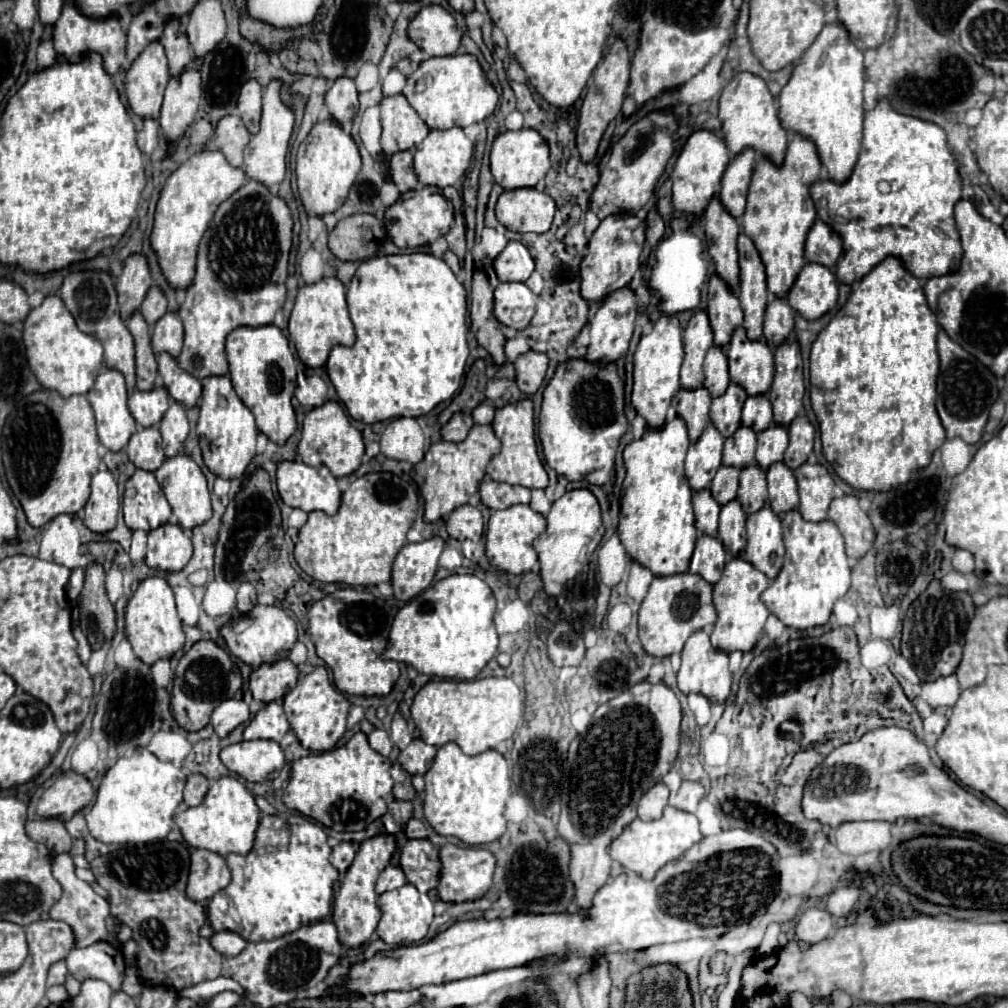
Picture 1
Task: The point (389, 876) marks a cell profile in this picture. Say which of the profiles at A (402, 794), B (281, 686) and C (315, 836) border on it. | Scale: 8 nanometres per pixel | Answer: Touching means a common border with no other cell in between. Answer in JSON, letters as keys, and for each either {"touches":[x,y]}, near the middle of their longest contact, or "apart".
{"A":"apart","B":"apart","C":"apart"}

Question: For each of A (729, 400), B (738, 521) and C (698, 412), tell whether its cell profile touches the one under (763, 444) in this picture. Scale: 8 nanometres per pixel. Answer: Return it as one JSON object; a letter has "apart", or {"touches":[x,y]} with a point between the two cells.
{"A":"apart","B":"apart","C":"apart"}

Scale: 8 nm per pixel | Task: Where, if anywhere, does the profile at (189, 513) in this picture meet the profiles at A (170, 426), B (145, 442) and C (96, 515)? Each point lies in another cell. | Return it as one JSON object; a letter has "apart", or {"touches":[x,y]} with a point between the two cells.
{"A":{"touches":[175,454]},"B":{"touches":[160,465]},"C":"apart"}

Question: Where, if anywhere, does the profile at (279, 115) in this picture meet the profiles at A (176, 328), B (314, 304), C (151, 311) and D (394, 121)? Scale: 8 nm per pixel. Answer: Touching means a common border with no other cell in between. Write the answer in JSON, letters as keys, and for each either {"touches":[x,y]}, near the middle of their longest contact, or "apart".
{"A":"apart","B":"apart","C":"apart","D":"apart"}

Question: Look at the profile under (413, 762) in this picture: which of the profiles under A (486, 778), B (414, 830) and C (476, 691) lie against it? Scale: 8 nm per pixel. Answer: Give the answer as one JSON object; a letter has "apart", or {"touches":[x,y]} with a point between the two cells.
{"A":{"touches":[430,766]},"B":"apart","C":{"touches":[422,740]}}

